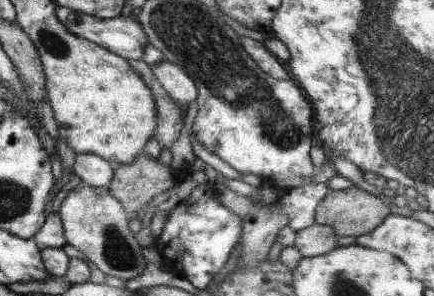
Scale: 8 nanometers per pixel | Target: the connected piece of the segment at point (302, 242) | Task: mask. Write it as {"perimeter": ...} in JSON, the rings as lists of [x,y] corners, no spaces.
{"perimeter":[[[314,222],[308,228],[297,231],[293,247],[299,250],[301,257],[319,256],[338,247],[337,237],[329,226]]]}

